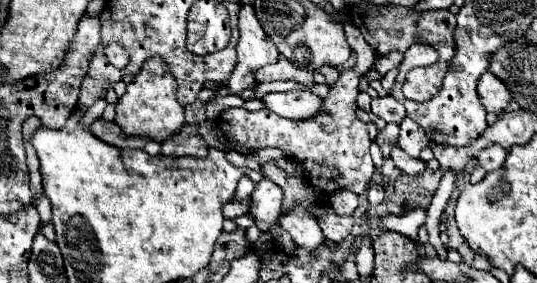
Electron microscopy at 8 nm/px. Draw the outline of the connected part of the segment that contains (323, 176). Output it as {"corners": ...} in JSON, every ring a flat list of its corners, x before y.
{"corners":[[346,22,344,32,348,44,358,54,358,62,354,68,344,70,340,74,338,82,324,98,322,112,314,120,288,120,270,110,250,112,246,108,228,108,218,118,218,126,226,134,226,138,240,146,246,146,250,150,274,146,288,152,292,160,300,162,306,168,308,182,320,196,328,196,340,188,352,190,354,194,362,194,374,174,374,164,370,158,372,142,366,124,356,118,356,96,358,82,372,68,376,52,370,48,370,44,366,44,362,32,354,24]]}

